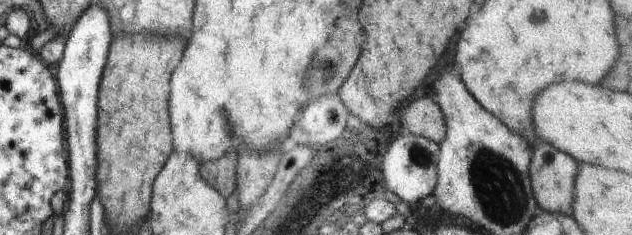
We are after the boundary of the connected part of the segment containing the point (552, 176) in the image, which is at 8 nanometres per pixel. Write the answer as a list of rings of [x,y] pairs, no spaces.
[[[539,142],[533,145],[529,167],[530,185],[539,211],[559,212],[572,216],[574,203],[574,182],[578,175],[579,163],[569,154],[558,151],[549,143]]]

